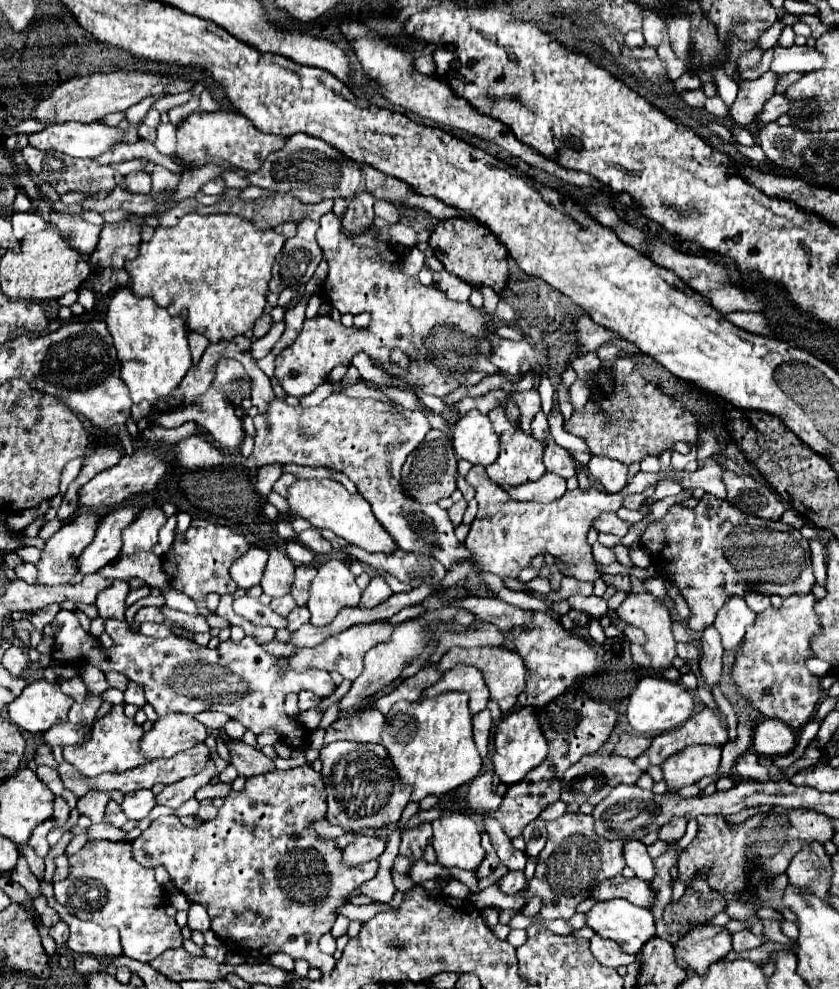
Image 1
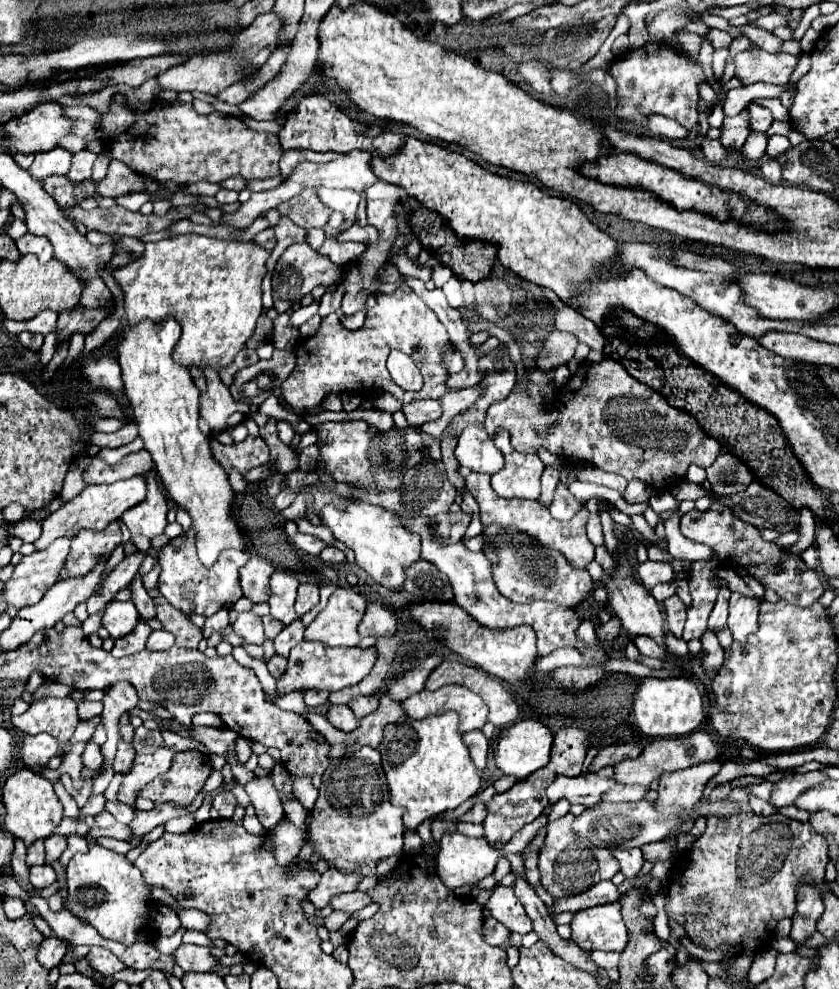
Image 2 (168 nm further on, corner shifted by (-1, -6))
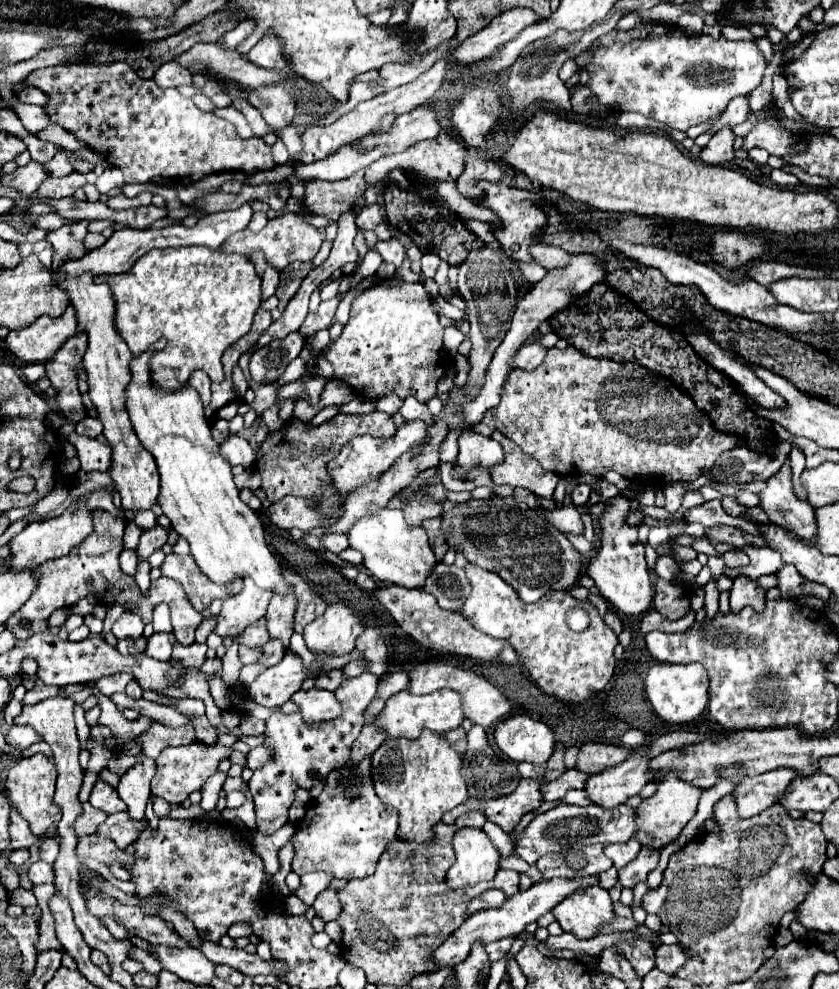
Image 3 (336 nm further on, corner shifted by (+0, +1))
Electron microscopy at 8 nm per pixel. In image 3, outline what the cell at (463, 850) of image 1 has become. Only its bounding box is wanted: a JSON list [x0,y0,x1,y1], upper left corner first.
[446,828,500,888]

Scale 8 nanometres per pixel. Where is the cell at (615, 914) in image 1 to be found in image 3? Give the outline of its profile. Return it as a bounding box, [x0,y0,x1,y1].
[554,886,616,938]

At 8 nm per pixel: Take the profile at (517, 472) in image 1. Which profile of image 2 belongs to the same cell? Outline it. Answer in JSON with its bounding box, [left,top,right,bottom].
[491,451,545,499]

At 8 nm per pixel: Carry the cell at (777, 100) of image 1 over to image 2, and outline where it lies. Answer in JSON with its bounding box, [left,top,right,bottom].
[747,103,773,131]

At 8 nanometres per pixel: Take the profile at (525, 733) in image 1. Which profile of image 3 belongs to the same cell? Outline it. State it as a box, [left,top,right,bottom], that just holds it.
[496,716,554,764]

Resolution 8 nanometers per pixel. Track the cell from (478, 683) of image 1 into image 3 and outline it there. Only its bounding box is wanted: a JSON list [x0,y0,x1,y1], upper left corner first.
[378,688,464,738]

